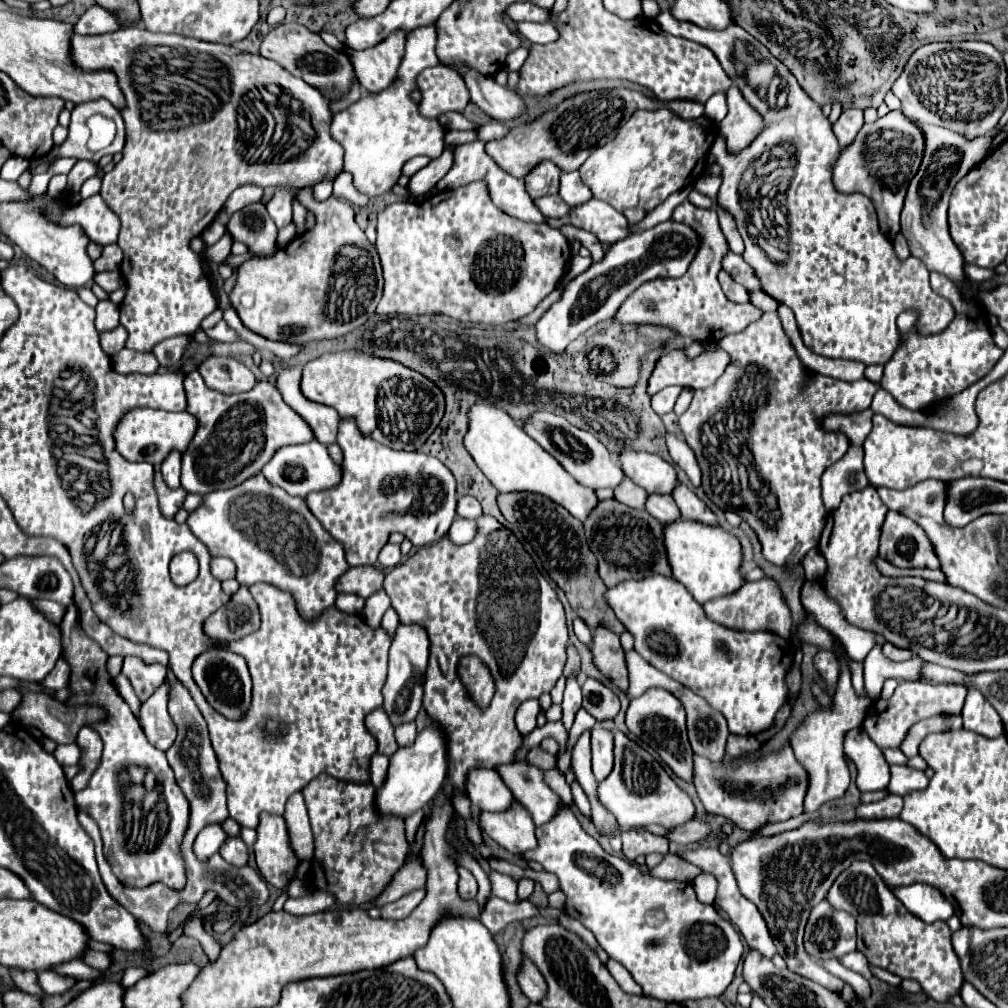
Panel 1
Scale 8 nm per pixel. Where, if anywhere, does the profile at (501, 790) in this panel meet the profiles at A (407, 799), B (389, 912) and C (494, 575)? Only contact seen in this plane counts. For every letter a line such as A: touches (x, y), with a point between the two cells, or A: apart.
A: apart
B: apart
C: touches (475, 767)

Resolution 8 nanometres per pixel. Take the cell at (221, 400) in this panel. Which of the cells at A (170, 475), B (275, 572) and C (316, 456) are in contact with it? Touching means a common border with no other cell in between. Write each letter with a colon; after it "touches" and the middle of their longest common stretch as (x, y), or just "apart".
A: touches (180, 470)
B: touches (232, 487)
C: touches (282, 447)

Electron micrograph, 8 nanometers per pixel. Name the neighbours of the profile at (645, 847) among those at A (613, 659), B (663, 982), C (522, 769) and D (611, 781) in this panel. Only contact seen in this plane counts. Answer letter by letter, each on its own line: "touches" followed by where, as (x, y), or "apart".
A: apart
B: touches (627, 859)
C: apart
D: touches (633, 827)

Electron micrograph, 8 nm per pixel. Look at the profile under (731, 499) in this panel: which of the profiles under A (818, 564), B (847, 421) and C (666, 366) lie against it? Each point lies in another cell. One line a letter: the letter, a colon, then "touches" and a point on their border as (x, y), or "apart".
A: touches (806, 554)
B: touches (840, 431)
C: touches (722, 372)

